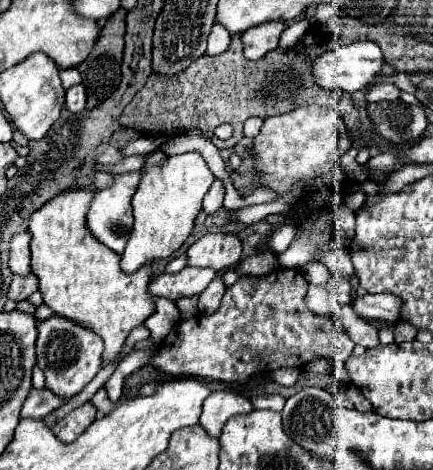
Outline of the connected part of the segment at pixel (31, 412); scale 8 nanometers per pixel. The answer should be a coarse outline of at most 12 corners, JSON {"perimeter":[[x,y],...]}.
{"perimeter":[[31,389],[21,417],[45,419],[61,407],[51,391]]}

